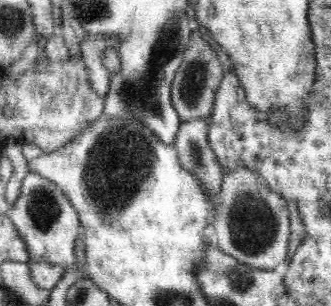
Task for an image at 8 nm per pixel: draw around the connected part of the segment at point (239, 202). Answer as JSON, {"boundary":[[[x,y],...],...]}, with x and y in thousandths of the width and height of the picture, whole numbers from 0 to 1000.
{"boundary":[[[737,542],[683,556],[671,582],[637,719],[656,758],[662,817],[731,863],[792,882],[828,882],[843,863],[873,856],[876,722],[864,650],[816,621],[776,562]]]}

